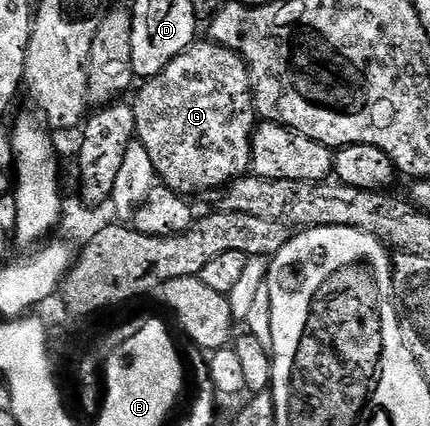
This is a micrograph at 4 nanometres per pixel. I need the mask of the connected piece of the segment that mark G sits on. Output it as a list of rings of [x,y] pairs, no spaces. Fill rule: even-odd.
[[[195,41],[183,53],[179,53],[179,57],[172,59],[167,65],[167,69],[163,69],[163,73],[144,80],[140,84],[141,88],[139,88],[140,86],[136,88],[136,91],[138,90],[137,96],[131,99],[137,125],[136,138],[147,149],[147,153],[151,153],[151,161],[157,170],[158,180],[164,186],[170,187],[172,191],[180,191],[186,197],[192,196],[192,191],[209,191],[212,187],[217,187],[216,189],[224,188],[233,180],[241,178],[242,175],[250,174],[253,165],[253,133],[259,123],[257,106],[253,103],[253,77],[243,56],[218,43],[212,41],[201,42]]]

